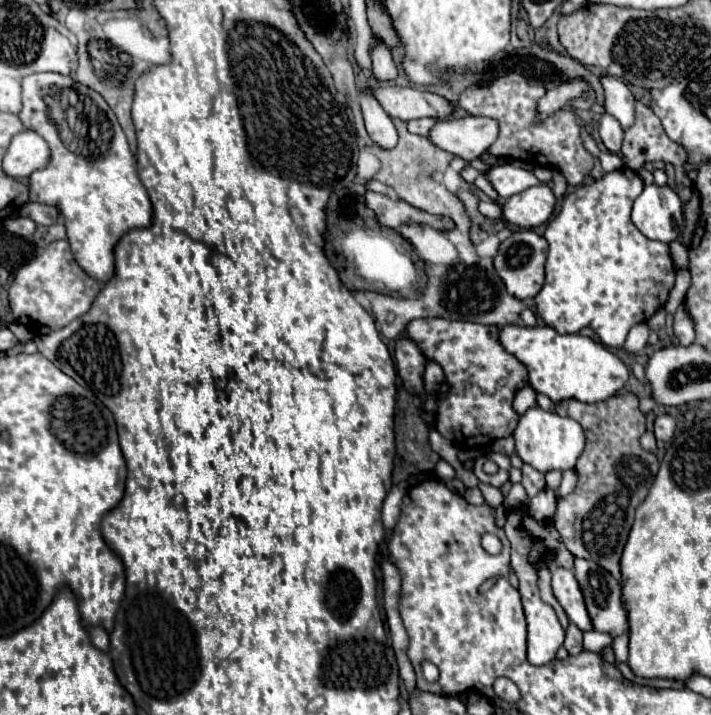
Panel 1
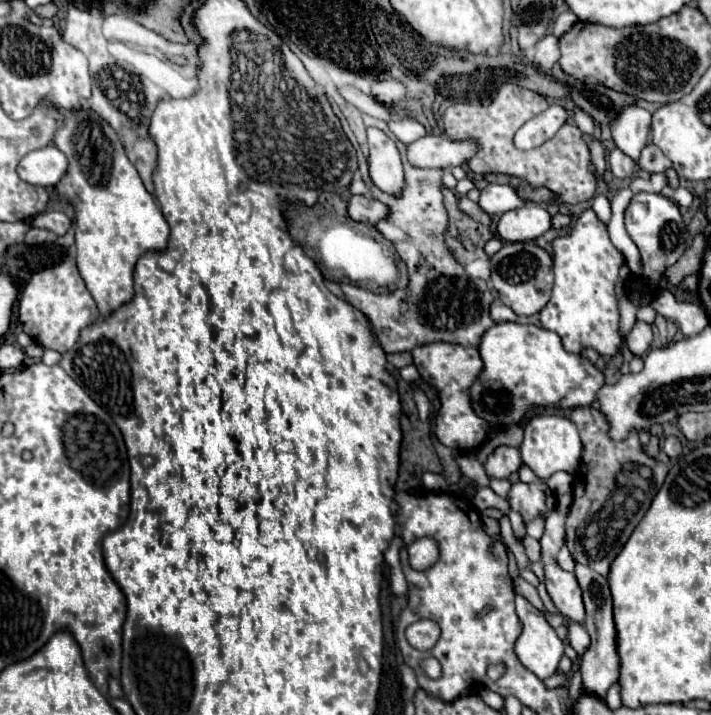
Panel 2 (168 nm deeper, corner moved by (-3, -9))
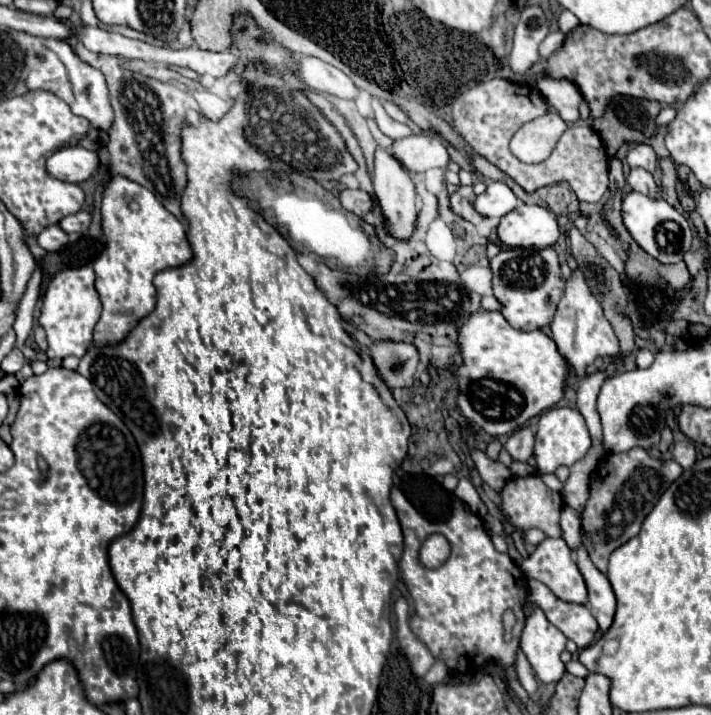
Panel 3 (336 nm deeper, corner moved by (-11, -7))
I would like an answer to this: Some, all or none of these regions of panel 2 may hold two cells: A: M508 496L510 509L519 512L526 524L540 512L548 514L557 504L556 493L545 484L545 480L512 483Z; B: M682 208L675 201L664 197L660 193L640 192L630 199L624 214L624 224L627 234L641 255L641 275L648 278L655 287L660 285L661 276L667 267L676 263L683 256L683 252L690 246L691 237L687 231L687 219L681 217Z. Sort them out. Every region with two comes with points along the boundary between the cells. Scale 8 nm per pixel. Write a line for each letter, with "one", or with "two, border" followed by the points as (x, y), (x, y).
A: one
B: one

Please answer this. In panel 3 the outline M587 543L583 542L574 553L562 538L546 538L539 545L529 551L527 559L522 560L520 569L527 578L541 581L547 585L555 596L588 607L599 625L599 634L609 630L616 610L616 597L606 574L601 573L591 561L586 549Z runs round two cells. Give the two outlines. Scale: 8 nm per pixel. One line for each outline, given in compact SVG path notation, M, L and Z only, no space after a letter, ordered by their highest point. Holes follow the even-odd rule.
M546 538L539 545L534 546L529 553L528 558L522 560L520 564L520 569L527 578L541 581L562 601L586 604L588 600L586 581L577 567L572 550L567 546L564 539Z
M585 542L580 544L573 556L586 581L588 592L586 607L595 616L599 625L598 632L602 634L612 625L616 610L616 597L606 574L601 573L591 561L586 546Z

